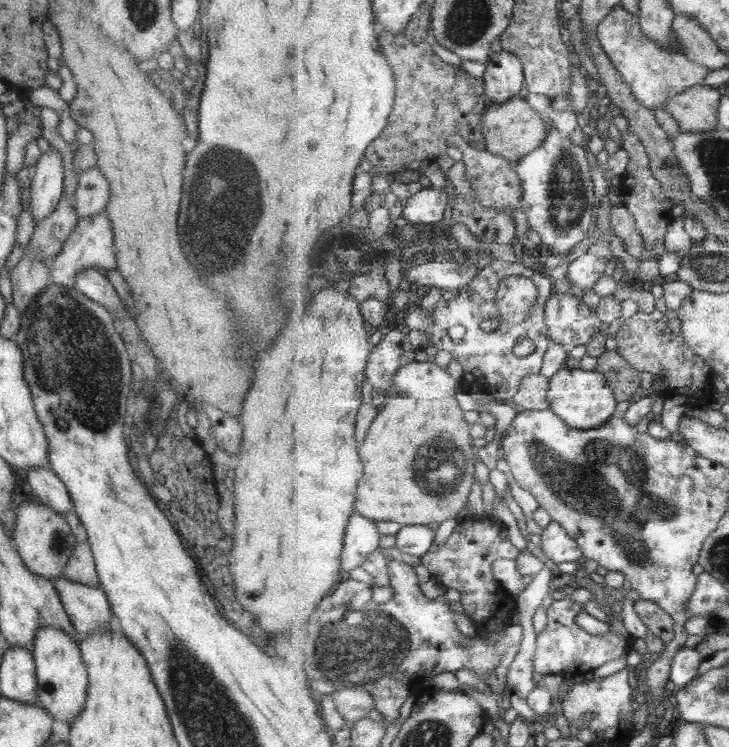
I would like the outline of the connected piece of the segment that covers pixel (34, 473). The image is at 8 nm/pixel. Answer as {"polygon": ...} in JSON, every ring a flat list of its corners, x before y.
{"polygon":[[29,467,25,473,25,480,31,487,33,496,49,509,56,510,63,518,72,508,65,485,50,468]]}

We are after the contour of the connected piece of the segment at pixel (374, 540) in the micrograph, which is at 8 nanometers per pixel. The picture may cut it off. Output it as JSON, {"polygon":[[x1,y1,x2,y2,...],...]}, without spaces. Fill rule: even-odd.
{"polygon":[[359,512,352,514,345,537,345,548,342,554,343,573,362,566,365,559,379,547,381,533,376,521]]}

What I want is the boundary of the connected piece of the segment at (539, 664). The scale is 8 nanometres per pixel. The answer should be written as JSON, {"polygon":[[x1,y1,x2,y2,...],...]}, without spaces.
{"polygon":[[571,597,557,598,547,609,548,624,537,636,537,649,534,660,534,671,543,674,587,674,593,672,606,662,611,662,621,656,627,656,627,652,640,646,640,642,631,636,612,637,609,634,596,635,585,632,575,624,575,616,584,610,584,605,575,602]]}

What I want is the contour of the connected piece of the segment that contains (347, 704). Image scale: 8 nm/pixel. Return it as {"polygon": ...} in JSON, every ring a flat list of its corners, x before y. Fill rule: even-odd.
{"polygon":[[339,688,331,698,335,700,338,711,345,717,346,721,352,723,367,718,375,707,375,698,365,690,357,688]]}

